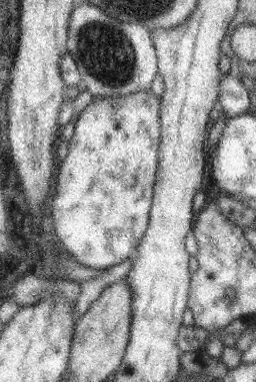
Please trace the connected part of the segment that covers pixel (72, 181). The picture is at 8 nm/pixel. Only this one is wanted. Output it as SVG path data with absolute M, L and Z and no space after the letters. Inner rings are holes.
M150 91L93 98L72 122L67 154L58 162L50 199L52 229L74 261L105 270L134 253L148 214L160 139L159 98Z

